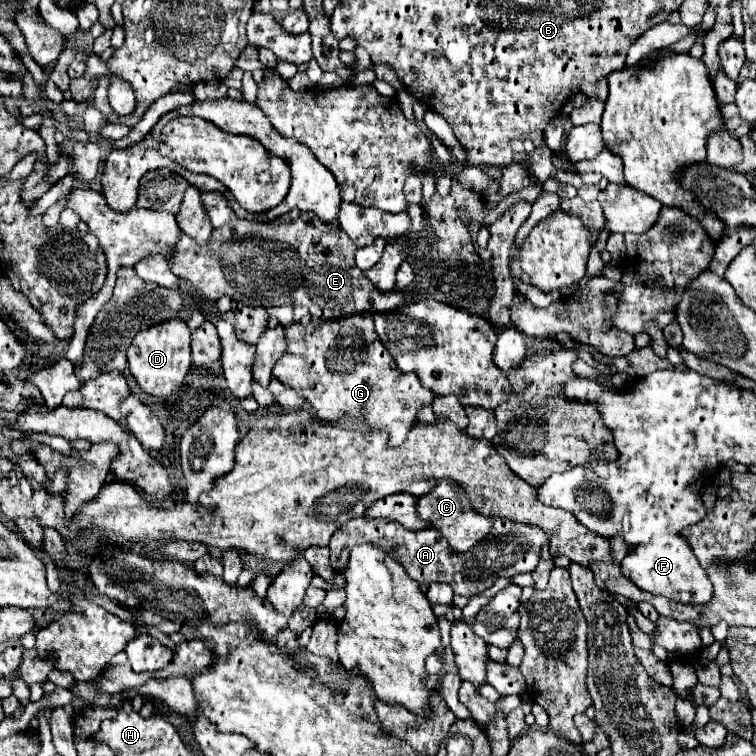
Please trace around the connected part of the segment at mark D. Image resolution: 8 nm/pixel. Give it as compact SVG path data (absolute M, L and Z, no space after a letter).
M168 319L152 325L136 333L132 345L126 349L126 355L130 371L140 387L148 395L168 397L182 385L186 373L190 371L190 329L182 319Z

